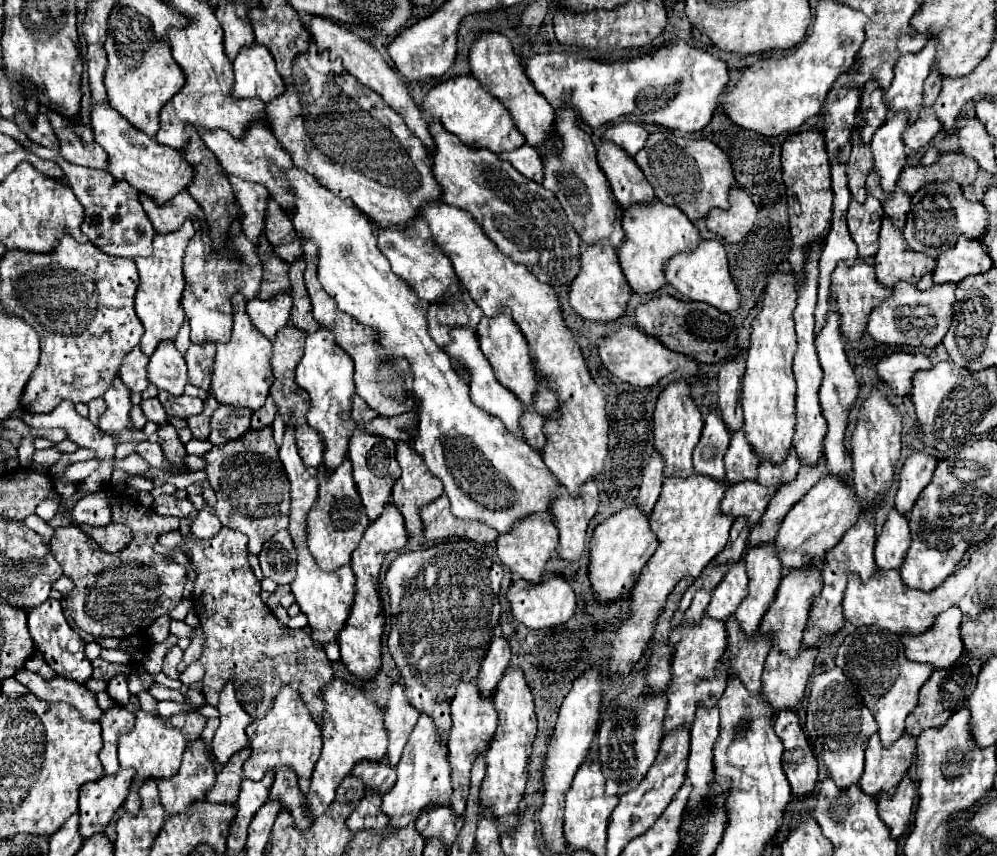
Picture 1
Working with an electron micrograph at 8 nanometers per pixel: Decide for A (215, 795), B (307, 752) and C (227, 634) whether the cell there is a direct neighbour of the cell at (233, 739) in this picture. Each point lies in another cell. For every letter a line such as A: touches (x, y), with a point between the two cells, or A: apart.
A: touches (233, 755)
B: touches (245, 733)
C: touches (233, 689)

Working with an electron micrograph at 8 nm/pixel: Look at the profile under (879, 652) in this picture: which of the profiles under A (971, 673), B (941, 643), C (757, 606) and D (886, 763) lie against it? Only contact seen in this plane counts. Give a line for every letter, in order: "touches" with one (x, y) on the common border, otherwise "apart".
A: touches (918, 700)
B: touches (910, 659)
C: apart
D: touches (887, 746)

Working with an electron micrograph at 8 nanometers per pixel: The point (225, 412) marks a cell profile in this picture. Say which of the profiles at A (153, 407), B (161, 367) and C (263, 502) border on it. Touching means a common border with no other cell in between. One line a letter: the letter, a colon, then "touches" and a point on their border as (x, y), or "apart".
A: apart
B: apart
C: touches (232, 439)

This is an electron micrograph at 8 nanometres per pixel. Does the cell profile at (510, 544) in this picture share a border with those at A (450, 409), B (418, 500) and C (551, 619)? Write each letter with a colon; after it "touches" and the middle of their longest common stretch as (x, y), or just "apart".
A: touches (521, 518)
B: apart
C: touches (531, 581)

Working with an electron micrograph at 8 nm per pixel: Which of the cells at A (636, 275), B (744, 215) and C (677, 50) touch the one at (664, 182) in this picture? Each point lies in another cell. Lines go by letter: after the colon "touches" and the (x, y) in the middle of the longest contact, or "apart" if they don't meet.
A: touches (678, 208)
B: touches (720, 207)
C: touches (675, 132)

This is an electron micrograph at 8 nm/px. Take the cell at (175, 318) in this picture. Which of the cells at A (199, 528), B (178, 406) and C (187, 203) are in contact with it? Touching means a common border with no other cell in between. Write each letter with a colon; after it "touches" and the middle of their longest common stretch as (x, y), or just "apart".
A: apart
B: apart
C: touches (175, 230)

